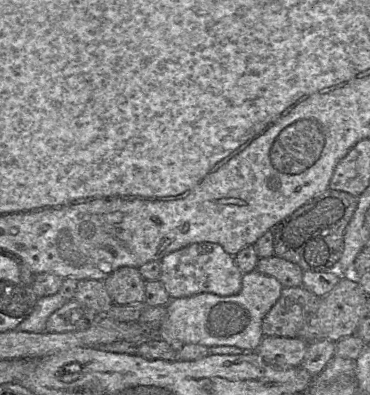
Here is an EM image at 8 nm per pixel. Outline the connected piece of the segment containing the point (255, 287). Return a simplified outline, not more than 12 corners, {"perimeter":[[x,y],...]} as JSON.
{"perimeter":[[254,270],[237,294],[170,299],[158,337],[255,351],[283,288]]}

